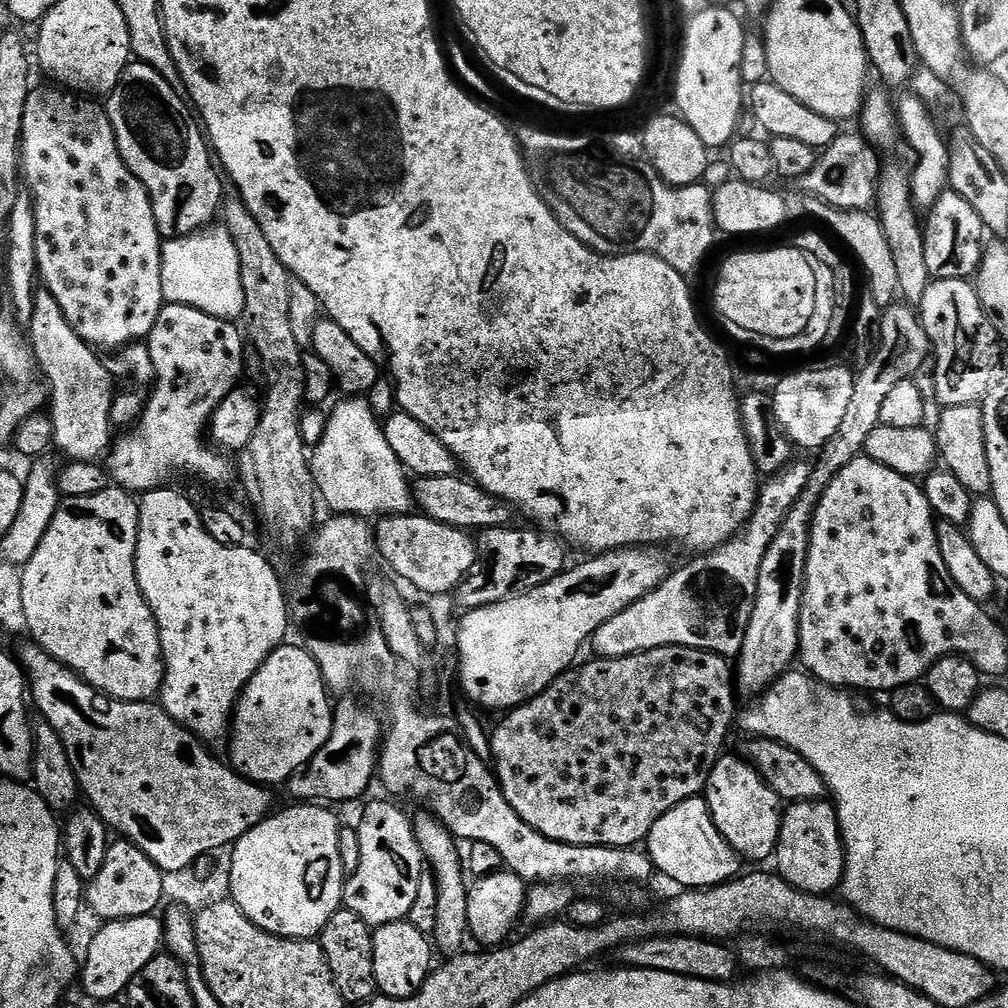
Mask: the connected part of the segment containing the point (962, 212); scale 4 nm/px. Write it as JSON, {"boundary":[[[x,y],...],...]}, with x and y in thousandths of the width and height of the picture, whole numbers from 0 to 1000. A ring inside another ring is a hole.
{"boundary":[[[938,188],[929,197],[927,204],[920,207],[915,233],[919,244],[919,268],[923,268],[926,278],[960,278],[967,275],[976,255],[978,227],[966,204],[962,204],[954,192]]]}

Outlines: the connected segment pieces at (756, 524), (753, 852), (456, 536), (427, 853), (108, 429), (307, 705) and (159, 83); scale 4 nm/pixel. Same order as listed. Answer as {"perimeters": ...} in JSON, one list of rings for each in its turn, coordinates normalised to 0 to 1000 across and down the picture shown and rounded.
{"perimeters":[[[[791,455],[789,458],[761,473],[752,488],[750,504],[746,513],[738,519],[738,523],[726,535],[721,536],[714,544],[687,554],[680,563],[668,566],[645,589],[633,593],[617,609],[609,609],[605,617],[597,617],[587,630],[585,643],[596,655],[608,655],[618,651],[628,651],[641,645],[649,645],[657,641],[681,641],[701,647],[710,647],[719,653],[729,653],[736,645],[736,637],[740,633],[740,621],[744,621],[744,609],[748,605],[750,586],[752,585],[752,565],[756,562],[756,554],[760,554],[760,546],[764,538],[768,538],[772,526],[776,526],[776,518],[780,518],[780,510],[792,498],[796,486],[800,486],[800,478],[804,478],[806,460]]],[[[715,749],[704,764],[704,772],[696,787],[704,800],[708,819],[712,819],[716,831],[720,831],[720,835],[724,835],[727,843],[739,854],[765,854],[770,844],[779,799],[741,753],[722,749]]],[[[420,510],[382,512],[372,521],[373,546],[399,574],[425,591],[451,588],[472,561],[472,542],[461,525],[431,518]]],[[[426,807],[414,809],[410,814],[412,831],[420,847],[422,856],[426,859],[429,870],[433,873],[435,883],[435,903],[431,911],[431,923],[427,926],[432,939],[440,946],[452,946],[461,939],[460,932],[465,932],[464,912],[462,911],[462,891],[464,890],[465,874],[462,870],[462,861],[458,845],[455,845],[455,836],[443,820],[432,810]]],[[[43,284],[36,287],[34,312],[26,323],[26,336],[32,344],[40,372],[48,383],[55,443],[61,444],[68,457],[98,457],[113,437],[113,382],[106,360],[95,354],[98,353],[96,346],[73,331],[73,323],[69,323],[69,319],[65,319],[65,312],[62,312],[62,304],[58,304],[54,292]]],[[[283,637],[273,643],[268,653],[260,657],[256,669],[248,673],[248,677],[242,682],[242,688],[234,698],[228,733],[224,738],[228,760],[237,770],[251,774],[254,778],[281,779],[295,764],[303,762],[312,752],[312,748],[319,744],[323,732],[327,732],[331,698],[325,693],[327,693],[327,688],[317,668],[315,657],[301,641],[297,638]]],[[[131,62],[121,73],[117,85],[106,96],[105,110],[115,134],[117,149],[125,165],[137,177],[137,181],[145,185],[149,192],[153,220],[157,224],[160,235],[163,238],[176,238],[205,227],[211,221],[209,218],[213,214],[215,217],[219,209],[220,199],[224,194],[223,180],[212,162],[212,155],[203,132],[195,116],[188,110],[184,96],[174,91],[169,81],[165,81],[161,73],[157,73],[157,69],[138,62]]]]}

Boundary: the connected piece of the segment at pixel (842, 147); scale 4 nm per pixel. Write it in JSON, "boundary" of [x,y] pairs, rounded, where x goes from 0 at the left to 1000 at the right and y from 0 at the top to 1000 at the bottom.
{"boundary":[[[834,132],[829,139],[811,156],[804,173],[798,174],[792,181],[793,187],[802,190],[807,197],[819,199],[828,206],[858,209],[870,197],[872,175],[875,161],[872,152],[856,134]]]}

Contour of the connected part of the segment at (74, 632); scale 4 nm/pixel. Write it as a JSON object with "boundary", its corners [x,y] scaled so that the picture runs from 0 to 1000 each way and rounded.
{"boundary":[[[118,482],[102,484],[97,490],[89,490],[89,494],[61,495],[60,502],[56,505],[54,514],[50,518],[50,526],[46,526],[46,534],[42,534],[38,546],[34,546],[34,554],[30,554],[30,558],[23,561],[22,601],[24,602],[27,626],[32,626],[31,634],[39,639],[40,644],[44,647],[49,647],[59,659],[64,659],[69,666],[80,671],[95,686],[110,690],[112,694],[147,696],[159,689],[159,682],[163,676],[163,650],[159,644],[159,630],[157,621],[153,617],[153,609],[137,581],[135,543],[137,542],[138,517],[139,501],[136,493]]]}

